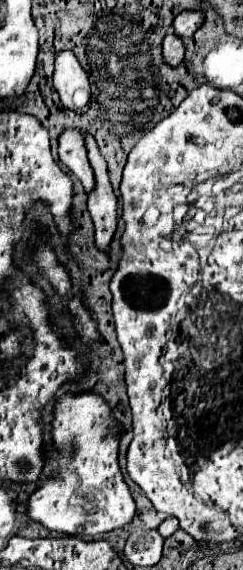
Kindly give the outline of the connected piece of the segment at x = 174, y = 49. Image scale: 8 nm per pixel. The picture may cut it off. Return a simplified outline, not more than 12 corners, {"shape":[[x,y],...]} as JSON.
{"shape":[[166,34],[162,42],[164,60],[178,66],[186,46],[178,36]]}

